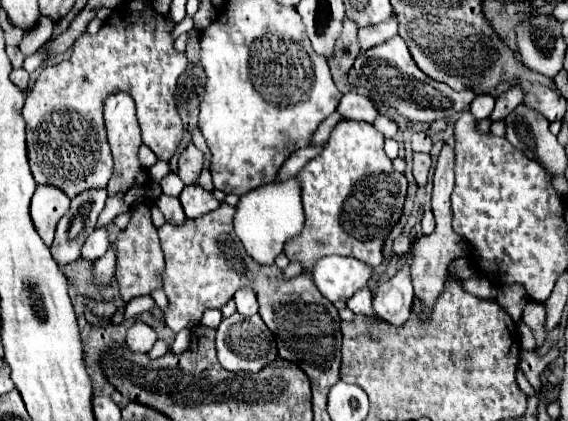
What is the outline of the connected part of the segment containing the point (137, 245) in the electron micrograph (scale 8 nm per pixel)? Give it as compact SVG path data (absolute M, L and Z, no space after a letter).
M138 200L132 204L132 220L128 224L126 230L120 232L118 240L114 242L116 250L118 250L118 262L116 262L116 278L120 284L120 296L124 302L128 302L130 298L136 296L144 296L150 294L152 290L162 286L160 274L162 274L162 248L160 248L160 240L156 234L156 228L150 220L150 202L146 200Z

